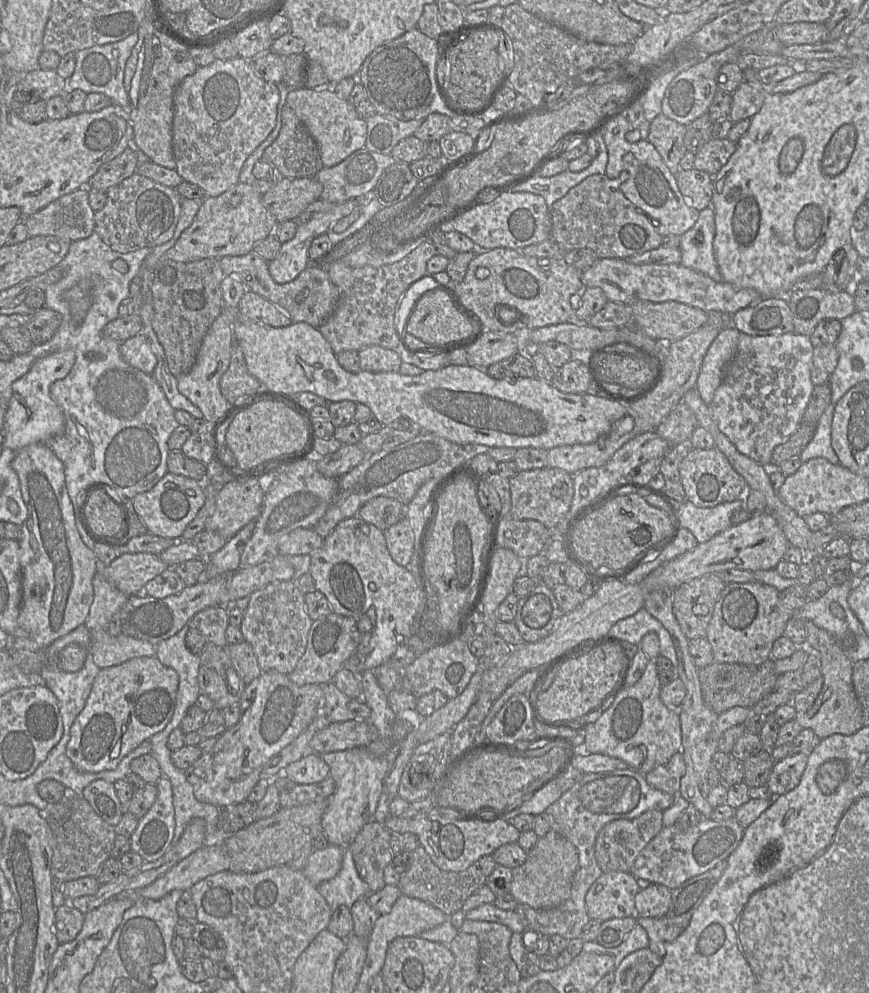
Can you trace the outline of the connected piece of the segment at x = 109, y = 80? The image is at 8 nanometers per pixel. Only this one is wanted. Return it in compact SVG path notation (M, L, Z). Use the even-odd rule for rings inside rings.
M133 32L125 39L105 45L95 45L75 53L76 66L72 76L66 80L65 93L79 89L86 94L97 92L108 96L113 104L121 106L130 115L131 104L124 88L125 64L137 43L138 33Z

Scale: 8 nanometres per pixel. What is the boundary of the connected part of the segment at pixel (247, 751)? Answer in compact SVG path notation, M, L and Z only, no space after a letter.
M278 671L261 672L243 690L239 701L241 716L237 724L226 729L218 737L214 747L209 752L203 753L184 771L186 779L193 787L195 798L219 808L246 801L252 789L259 782L264 766L306 729L320 712L322 702L322 685L298 686L290 681L286 674Z

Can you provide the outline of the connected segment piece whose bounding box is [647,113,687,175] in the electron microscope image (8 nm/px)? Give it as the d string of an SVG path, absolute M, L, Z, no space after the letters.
M659 114L650 122L647 140L652 143L669 171L676 175L679 162L687 152L684 146L685 125Z

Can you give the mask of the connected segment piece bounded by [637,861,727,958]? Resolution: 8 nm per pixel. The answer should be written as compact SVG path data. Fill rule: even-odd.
M726 861L719 862L707 872L685 881L681 886L672 890L671 904L663 917L638 917L639 923L648 934L650 949L660 957L664 957L668 946L677 939L689 925L693 914L700 907L704 899L712 891L727 867Z

